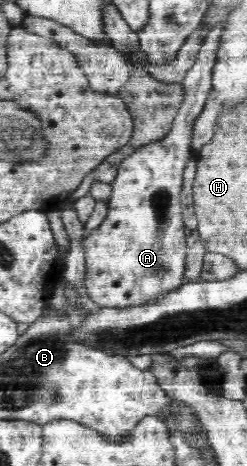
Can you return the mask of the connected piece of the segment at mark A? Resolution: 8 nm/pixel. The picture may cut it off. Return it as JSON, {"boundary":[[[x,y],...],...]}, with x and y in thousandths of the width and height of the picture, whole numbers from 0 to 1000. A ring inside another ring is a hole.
{"boundary":[[[899,41],[846,62],[818,88],[798,127],[737,174],[745,215],[696,264],[696,275],[644,303],[583,309],[530,328],[486,352],[474,380],[449,393],[449,431],[437,436],[425,472],[377,500],[340,511],[332,530],[348,552],[344,629],[385,652],[413,657],[534,657],[623,648],[692,622],[721,620],[749,605],[753,571],[753,485],[737,470],[733,414],[741,371],[765,354],[777,320],[785,260],[826,232],[858,191],[858,152],[879,131],[879,105],[891,101],[907,69],[919,67],[919,41]]]}

